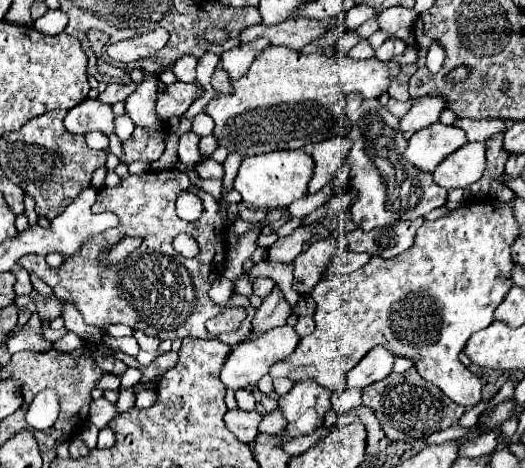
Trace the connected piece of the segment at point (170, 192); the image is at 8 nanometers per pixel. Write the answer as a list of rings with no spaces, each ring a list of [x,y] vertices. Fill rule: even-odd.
[[[170,169],[170,171],[148,171],[148,173],[142,173],[142,175],[130,175],[130,177],[124,177],[120,181],[120,185],[116,185],[116,187],[102,187],[98,191],[96,203],[92,205],[92,211],[94,213],[104,213],[104,211],[116,213],[120,217],[120,227],[108,229],[102,235],[96,235],[94,239],[88,239],[80,247],[78,255],[72,255],[70,259],[66,259],[58,269],[48,267],[48,263],[40,255],[26,255],[18,261],[18,265],[24,267],[28,273],[36,273],[36,275],[44,273],[44,283],[52,287],[54,295],[64,303],[72,303],[82,313],[84,323],[88,323],[88,325],[106,327],[110,323],[122,323],[122,325],[128,325],[132,329],[142,329],[146,335],[156,337],[160,341],[162,339],[174,341],[174,339],[184,339],[184,337],[210,339],[210,333],[206,331],[204,323],[226,309],[226,307],[220,307],[220,305],[212,303],[210,297],[208,297],[210,279],[214,283],[214,279],[218,279],[218,273],[222,275],[224,259],[226,259],[226,225],[218,215],[220,213],[218,201],[210,193],[196,189],[182,171]],[[182,191],[190,191],[190,193],[198,195],[204,203],[202,217],[196,219],[194,223],[184,221],[176,215],[174,203],[176,203],[178,193],[182,193]],[[180,233],[191,234],[196,239],[198,249],[200,249],[198,257],[186,259],[186,257],[182,257],[174,251],[172,245],[174,237],[180,235]],[[122,237],[144,237],[144,241],[138,249],[134,249],[128,255],[128,263],[122,261],[122,263],[116,263],[116,265],[110,265],[110,267],[102,265],[100,263],[102,247],[114,245]]]

